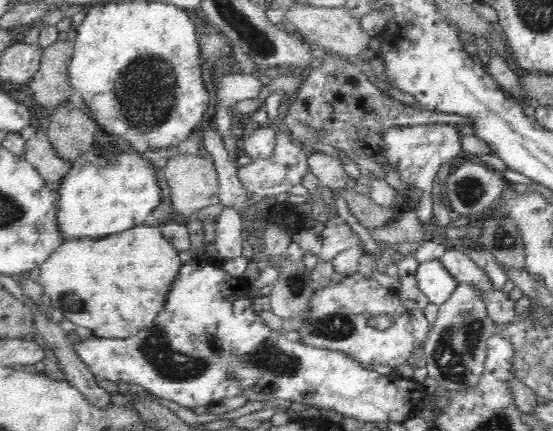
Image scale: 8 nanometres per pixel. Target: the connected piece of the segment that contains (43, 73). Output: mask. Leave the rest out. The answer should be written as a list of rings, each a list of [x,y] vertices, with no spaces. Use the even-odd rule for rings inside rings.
[[[60,39],[43,48],[39,70],[25,87],[28,97],[49,111],[64,100],[76,98],[67,74],[74,45],[70,39]]]

